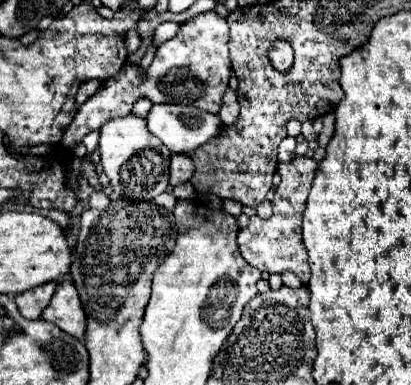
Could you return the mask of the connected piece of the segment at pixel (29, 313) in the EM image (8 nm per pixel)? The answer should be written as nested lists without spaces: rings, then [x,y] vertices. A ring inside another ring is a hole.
[[[50,281],[50,283],[38,285],[34,289],[28,289],[28,291],[20,293],[20,295],[16,295],[16,305],[18,305],[20,313],[26,319],[38,319],[40,313],[42,313],[42,309],[50,303],[56,285],[58,285],[56,281]]]

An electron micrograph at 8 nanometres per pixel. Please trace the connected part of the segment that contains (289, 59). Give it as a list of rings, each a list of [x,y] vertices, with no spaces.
[[[278,39],[270,51],[270,61],[278,71],[288,71],[294,61],[294,52],[291,45],[284,39]]]

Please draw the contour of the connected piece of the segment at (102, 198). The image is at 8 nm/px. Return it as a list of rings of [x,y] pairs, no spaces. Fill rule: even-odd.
[[[94,191],[90,197],[88,197],[88,207],[94,207],[94,209],[106,209],[110,205],[110,199],[108,195],[100,193],[100,191]]]

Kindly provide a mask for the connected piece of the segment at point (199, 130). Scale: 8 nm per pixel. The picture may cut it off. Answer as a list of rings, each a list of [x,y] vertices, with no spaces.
[[[152,105],[146,123],[148,131],[158,137],[172,153],[192,153],[194,149],[216,137],[222,129],[222,121],[218,115],[188,105]]]

